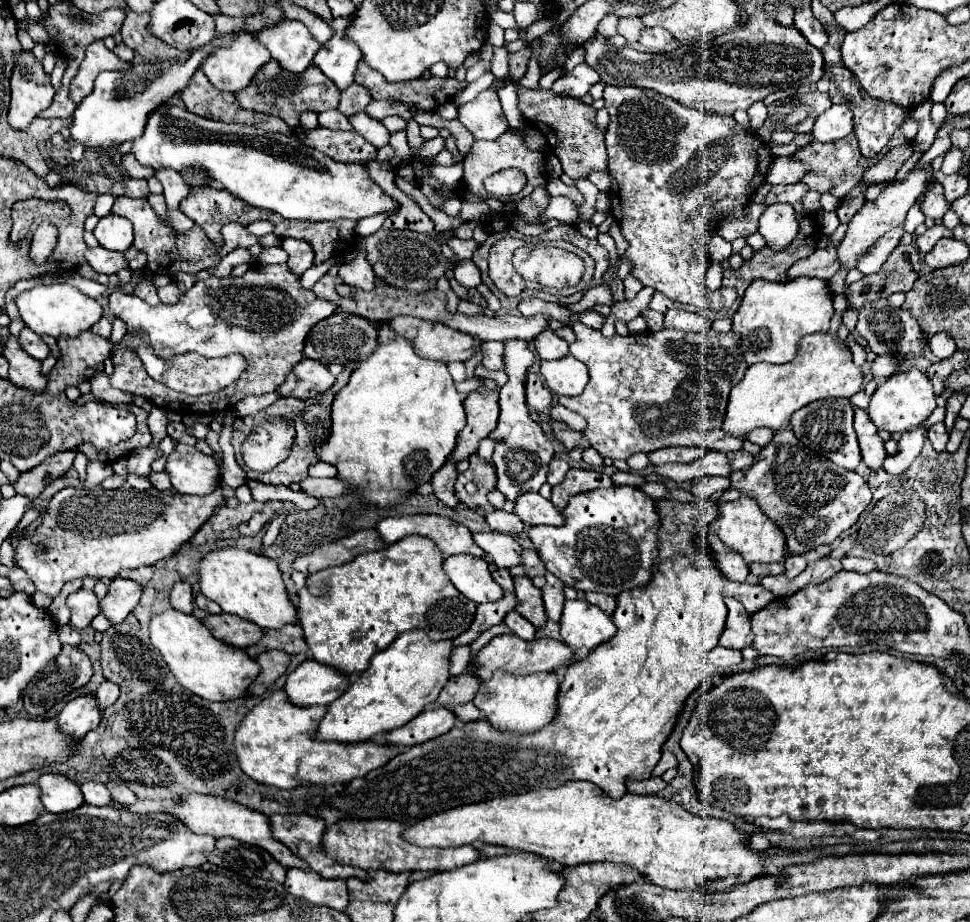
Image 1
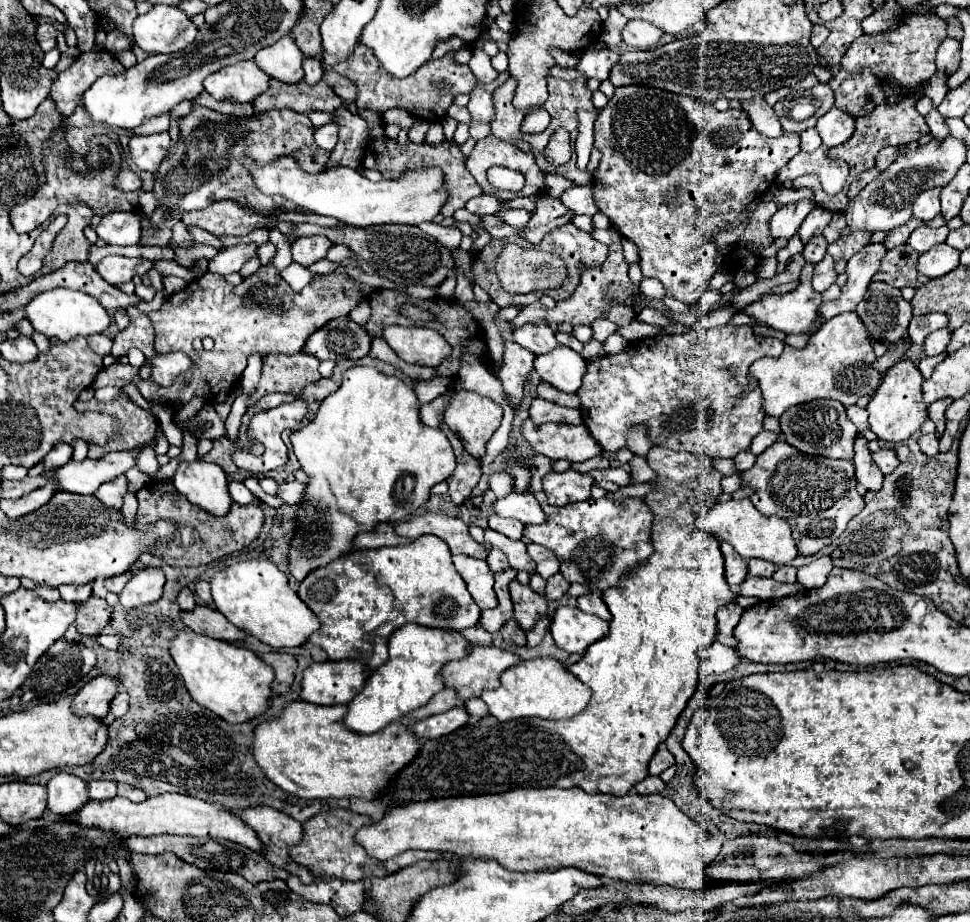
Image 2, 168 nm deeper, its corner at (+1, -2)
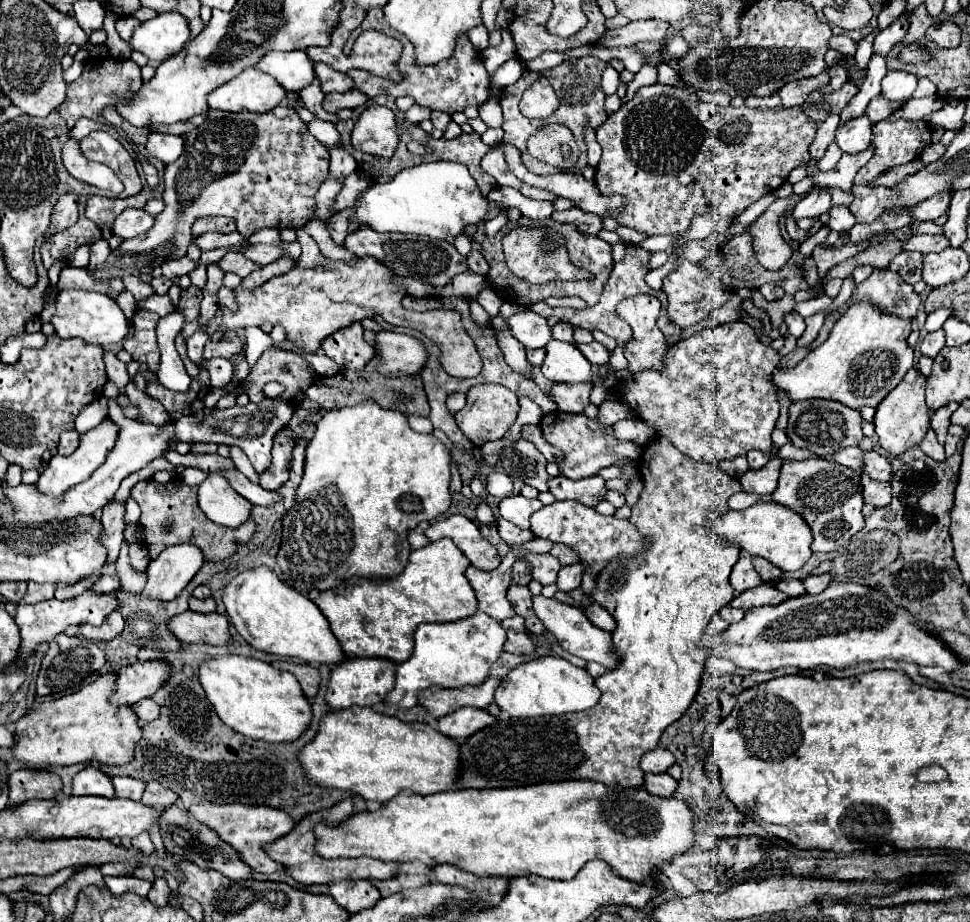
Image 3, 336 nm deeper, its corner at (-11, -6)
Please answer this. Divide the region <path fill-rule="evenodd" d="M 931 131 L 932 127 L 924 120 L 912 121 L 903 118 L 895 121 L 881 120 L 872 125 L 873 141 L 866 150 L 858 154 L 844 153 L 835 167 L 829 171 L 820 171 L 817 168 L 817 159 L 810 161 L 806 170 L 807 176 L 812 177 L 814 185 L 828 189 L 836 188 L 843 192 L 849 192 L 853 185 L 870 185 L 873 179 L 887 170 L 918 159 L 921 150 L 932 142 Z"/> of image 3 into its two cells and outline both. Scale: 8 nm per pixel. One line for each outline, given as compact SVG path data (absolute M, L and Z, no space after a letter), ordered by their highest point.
M901 118L892 121L885 119L877 122L877 124L873 124L872 145L874 145L875 150L871 160L857 171L854 185L870 185L873 179L881 176L887 170L918 159L921 150L932 142L931 131L932 127L924 120L912 121Z
M869 145L866 150L858 154L841 155L839 162L829 171L820 171L817 168L817 159L810 161L807 168L807 176L812 177L814 185L824 186L825 188L836 188L849 192L854 185L854 179L857 171L864 164L871 160L874 153L874 145Z

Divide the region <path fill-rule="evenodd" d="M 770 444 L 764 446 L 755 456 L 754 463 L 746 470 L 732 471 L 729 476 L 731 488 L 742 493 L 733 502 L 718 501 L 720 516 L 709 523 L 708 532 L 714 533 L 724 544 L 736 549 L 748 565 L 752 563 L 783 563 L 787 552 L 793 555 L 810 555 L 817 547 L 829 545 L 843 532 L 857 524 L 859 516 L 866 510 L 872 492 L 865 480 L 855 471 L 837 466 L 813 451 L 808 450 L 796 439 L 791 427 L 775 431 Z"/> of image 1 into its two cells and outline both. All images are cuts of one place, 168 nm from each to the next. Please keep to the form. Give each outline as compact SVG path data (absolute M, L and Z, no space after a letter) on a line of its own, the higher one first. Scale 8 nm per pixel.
M791 427L775 432L770 444L760 450L750 468L732 471L732 475L729 476L731 488L756 500L761 512L784 531L788 551L793 555L808 556L810 550L814 553L817 547L832 544L838 536L857 524L859 516L872 500L872 492L867 480L860 474L837 466L828 458L808 450L800 440L796 439Z
M740 496L733 502L718 501L717 512L720 516L709 523L708 532L714 533L724 544L736 549L748 565L752 563L783 563L787 557L787 542L784 531L768 516L761 512L756 500L751 496Z

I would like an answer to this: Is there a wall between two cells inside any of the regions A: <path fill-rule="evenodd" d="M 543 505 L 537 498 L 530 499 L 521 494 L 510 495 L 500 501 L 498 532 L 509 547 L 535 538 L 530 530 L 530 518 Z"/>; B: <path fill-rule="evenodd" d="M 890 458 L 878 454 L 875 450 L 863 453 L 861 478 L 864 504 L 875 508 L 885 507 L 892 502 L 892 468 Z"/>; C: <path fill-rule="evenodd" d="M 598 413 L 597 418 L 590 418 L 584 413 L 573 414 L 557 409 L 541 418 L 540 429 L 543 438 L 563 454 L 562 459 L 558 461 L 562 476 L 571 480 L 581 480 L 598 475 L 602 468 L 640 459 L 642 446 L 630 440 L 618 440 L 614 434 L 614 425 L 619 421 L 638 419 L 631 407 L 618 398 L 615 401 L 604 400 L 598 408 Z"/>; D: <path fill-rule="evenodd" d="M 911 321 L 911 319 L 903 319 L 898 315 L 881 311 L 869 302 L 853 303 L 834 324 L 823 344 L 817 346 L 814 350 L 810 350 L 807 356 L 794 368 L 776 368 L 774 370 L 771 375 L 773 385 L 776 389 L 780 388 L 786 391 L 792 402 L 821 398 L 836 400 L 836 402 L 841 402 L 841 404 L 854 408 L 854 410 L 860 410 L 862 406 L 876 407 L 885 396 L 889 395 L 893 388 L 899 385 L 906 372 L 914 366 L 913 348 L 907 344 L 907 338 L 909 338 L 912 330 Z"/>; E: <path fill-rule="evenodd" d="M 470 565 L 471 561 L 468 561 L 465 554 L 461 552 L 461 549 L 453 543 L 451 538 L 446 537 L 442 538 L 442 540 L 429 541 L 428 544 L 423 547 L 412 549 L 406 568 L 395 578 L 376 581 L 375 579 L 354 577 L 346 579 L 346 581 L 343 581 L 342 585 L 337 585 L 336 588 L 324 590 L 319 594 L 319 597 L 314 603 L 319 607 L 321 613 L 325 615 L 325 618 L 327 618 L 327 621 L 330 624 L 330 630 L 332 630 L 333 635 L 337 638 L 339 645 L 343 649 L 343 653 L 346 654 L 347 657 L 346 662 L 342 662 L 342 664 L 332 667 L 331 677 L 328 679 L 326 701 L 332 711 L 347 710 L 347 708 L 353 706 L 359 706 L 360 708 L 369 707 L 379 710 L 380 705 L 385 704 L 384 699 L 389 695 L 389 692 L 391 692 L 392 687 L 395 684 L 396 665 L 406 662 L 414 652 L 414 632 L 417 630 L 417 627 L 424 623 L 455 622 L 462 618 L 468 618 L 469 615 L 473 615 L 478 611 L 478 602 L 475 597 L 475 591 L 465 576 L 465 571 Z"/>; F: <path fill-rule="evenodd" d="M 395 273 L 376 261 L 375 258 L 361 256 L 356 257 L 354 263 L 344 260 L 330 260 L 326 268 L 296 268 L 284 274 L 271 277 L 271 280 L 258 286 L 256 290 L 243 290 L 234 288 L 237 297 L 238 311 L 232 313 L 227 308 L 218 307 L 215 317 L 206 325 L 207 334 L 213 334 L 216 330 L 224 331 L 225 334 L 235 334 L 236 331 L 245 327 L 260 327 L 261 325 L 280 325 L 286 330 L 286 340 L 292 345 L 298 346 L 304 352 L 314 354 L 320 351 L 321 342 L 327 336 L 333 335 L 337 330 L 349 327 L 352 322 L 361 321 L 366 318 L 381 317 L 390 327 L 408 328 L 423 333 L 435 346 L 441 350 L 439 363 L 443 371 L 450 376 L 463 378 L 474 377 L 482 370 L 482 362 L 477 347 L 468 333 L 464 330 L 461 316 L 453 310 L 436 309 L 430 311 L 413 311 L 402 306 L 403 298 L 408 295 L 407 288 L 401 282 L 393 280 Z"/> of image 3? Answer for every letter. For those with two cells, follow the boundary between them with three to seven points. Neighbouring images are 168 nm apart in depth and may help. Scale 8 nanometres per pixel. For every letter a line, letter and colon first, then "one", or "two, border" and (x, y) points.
A: two, border (500, 518), (507, 519), (518, 527), (529, 529)
B: two, border (861, 474), (864, 473), (875, 480), (889, 481)
C: one
D: one
E: two, border (347, 658), (386, 657), (396, 664)
F: one

